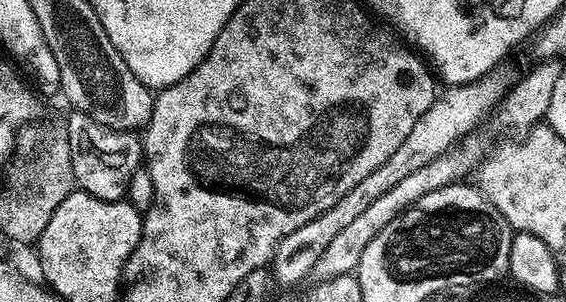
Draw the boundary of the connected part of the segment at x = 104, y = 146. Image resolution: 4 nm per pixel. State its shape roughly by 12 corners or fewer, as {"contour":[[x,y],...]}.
{"contour":[[73,112],[74,183],[122,201],[143,162],[142,139]]}

